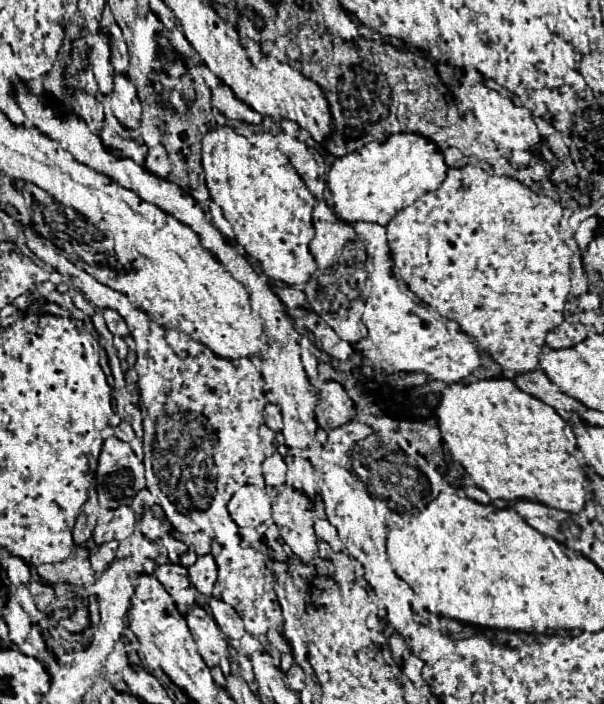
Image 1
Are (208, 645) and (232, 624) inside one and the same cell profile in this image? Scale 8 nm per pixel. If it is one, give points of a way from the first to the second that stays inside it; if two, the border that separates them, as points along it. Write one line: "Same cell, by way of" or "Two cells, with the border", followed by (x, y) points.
Two cells, with the border (206, 607), (229, 641)

